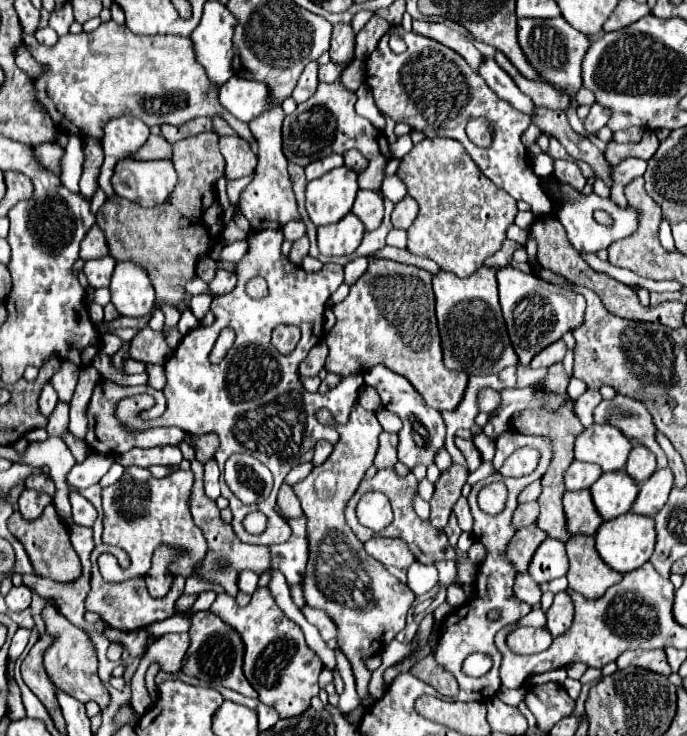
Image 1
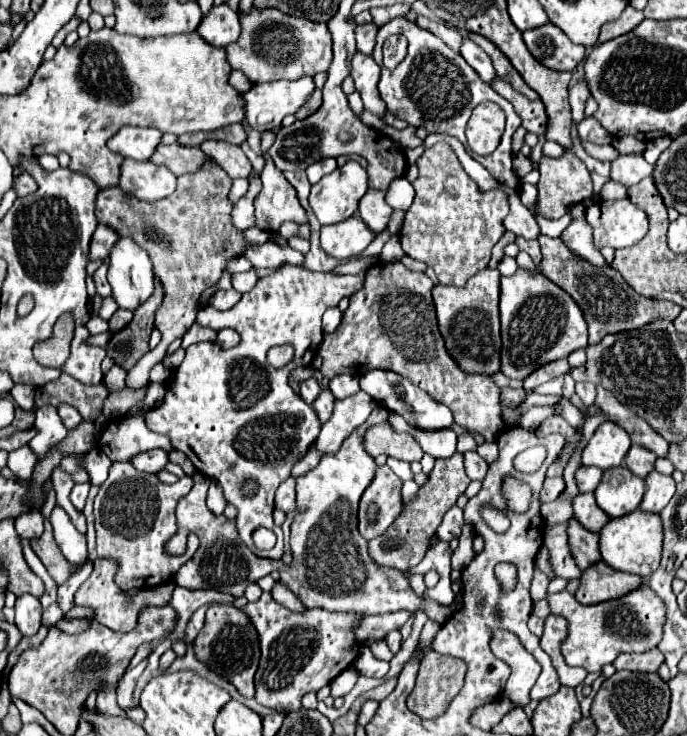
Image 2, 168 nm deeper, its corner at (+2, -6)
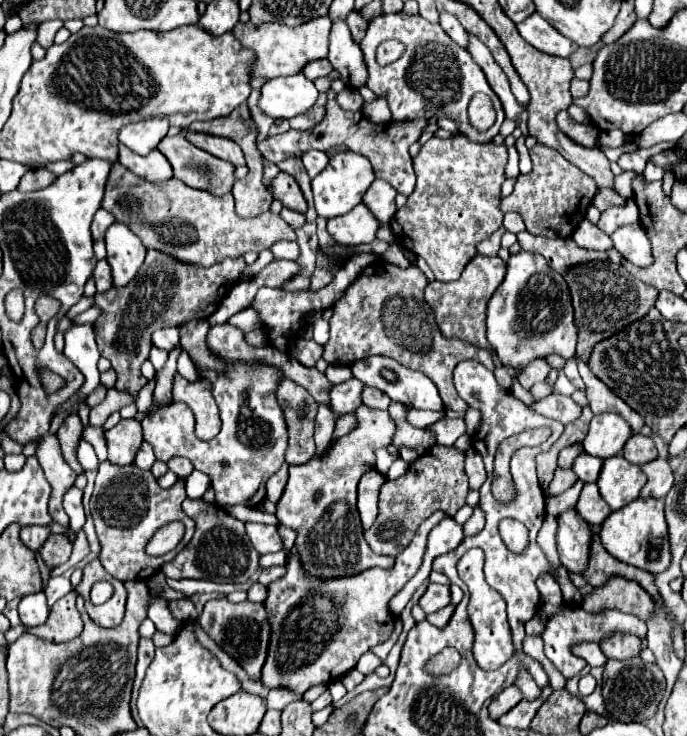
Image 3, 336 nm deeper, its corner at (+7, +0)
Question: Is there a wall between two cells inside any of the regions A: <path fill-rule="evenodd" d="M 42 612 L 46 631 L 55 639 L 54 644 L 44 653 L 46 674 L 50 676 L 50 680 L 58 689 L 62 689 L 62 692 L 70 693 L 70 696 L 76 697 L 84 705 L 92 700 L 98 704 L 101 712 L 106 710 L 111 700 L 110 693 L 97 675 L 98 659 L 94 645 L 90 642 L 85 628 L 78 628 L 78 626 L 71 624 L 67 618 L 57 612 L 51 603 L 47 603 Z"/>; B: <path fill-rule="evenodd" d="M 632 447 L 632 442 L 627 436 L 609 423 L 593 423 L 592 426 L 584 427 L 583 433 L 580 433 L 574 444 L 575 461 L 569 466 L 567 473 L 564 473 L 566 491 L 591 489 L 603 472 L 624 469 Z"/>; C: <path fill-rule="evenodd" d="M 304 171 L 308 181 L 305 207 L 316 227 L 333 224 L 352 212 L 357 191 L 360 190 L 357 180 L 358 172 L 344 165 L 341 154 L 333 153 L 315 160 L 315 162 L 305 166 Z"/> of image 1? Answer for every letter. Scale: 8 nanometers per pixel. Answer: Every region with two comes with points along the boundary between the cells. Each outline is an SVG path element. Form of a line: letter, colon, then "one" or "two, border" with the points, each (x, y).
A: one
B: two, border (575, 461), (595, 463), (603, 471)
C: two, border (343, 165), (334, 167), (319, 177), (308, 181)

